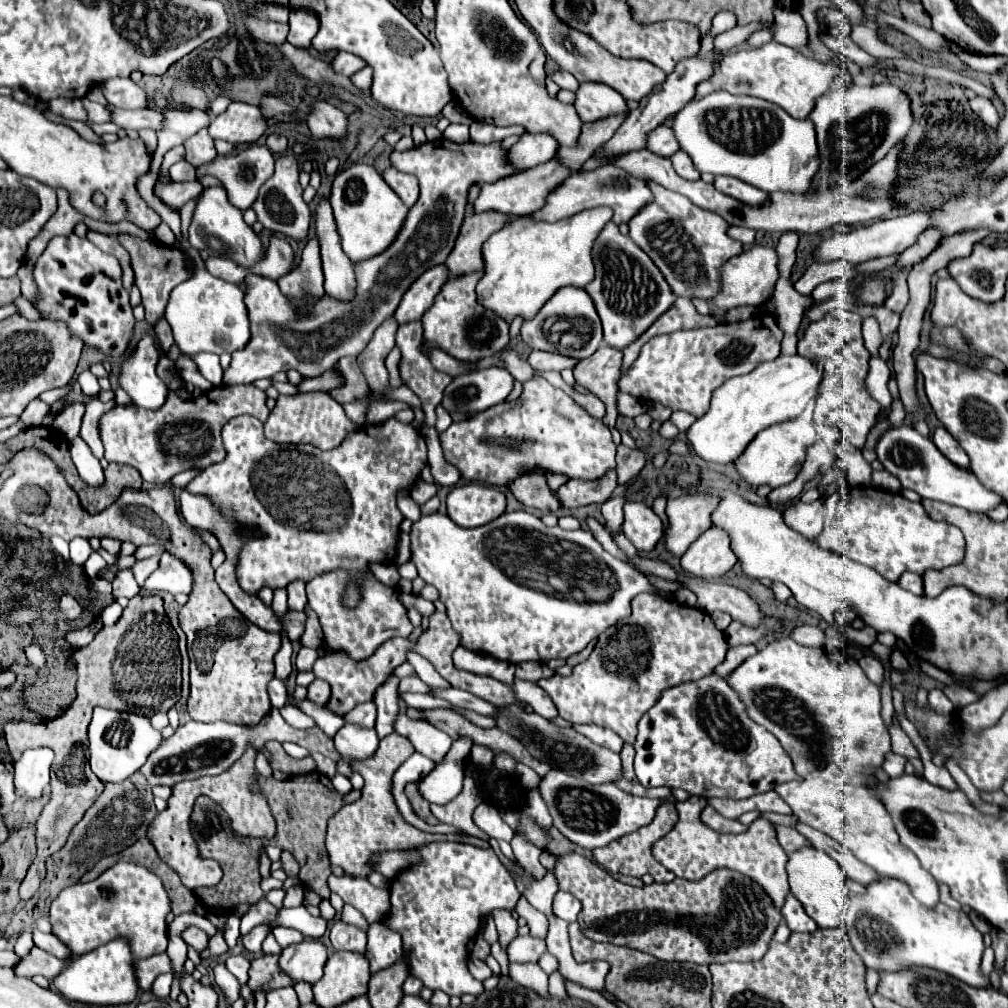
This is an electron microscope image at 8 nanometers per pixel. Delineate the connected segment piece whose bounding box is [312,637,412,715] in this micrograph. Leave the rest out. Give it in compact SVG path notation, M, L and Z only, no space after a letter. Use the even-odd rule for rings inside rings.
M402 637L388 639L386 643L382 643L378 647L378 651L374 651L374 655L370 655L370 659L364 659L362 663L354 663L354 659L350 659L350 655L346 655L346 651L337 651L319 657L313 665L313 673L315 677L322 677L332 687L332 697L326 703L326 709L330 709L336 715L344 715L346 711L350 711L350 707L372 701L374 691L380 687L380 683L394 671L396 665L406 661L408 645L412 645L412 643L408 643L408 639L402 639Z

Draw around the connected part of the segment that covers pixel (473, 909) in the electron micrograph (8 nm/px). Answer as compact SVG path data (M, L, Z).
M438 841L416 847L420 861L402 869L396 877L386 879L390 893L390 911L384 919L386 927L402 935L404 957L410 959L410 975L420 979L428 989L440 989L448 995L480 995L484 993L484 985L474 979L468 971L468 943L478 935L484 913L490 913L496 907L512 909L518 901L518 891L508 875L502 861L496 857L492 849L478 849L466 843Z

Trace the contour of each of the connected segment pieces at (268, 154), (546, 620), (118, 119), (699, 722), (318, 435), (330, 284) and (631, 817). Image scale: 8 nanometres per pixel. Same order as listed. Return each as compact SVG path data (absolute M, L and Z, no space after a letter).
M252 143L252 145L246 147L244 151L232 155L232 157L218 157L218 159L214 159L212 163L206 163L206 165L198 167L196 171L218 177L218 179L224 183L226 191L228 191L230 203L234 203L238 209L244 211L244 209L248 209L248 207L254 203L260 185L274 173L274 157L272 157L272 151L270 151L266 145Z
M514 511L514 513L504 513L502 517L476 527L476 529L464 529L458 527L454 521L448 519L444 513L432 513L432 515L422 515L410 531L410 541L412 541L412 563L418 569L418 575L432 587L438 589L440 601L446 605L446 615L454 627L454 631L460 635L460 647L466 647L470 651L486 653L492 655L494 659L502 659L508 663L524 663L524 661L540 661L548 663L550 659L568 659L574 653L580 653L594 637L598 637L602 631L618 623L620 619L630 615L630 601L638 593L656 593L656 589L648 583L648 579L636 571L634 567L622 563L620 559L612 557L602 549L602 545L594 539L590 531L578 529L578 531L564 531L558 525L556 527L546 527L536 515L526 513L526 511Z
M152 107L152 109L136 109L136 111L126 111L126 109L112 109L110 119L114 125L122 129L144 129L150 127L154 131L160 129L162 125L162 111Z
M716 673L662 691L658 703L650 707L650 711L646 711L646 715L642 715L638 723L634 749L634 771L644 787L680 787L686 793L704 799L746 799L758 793L766 793L776 785L796 777L792 761L778 739L774 739L770 731L766 731L762 725L754 723L750 715L746 715L746 705L742 703L740 695L726 683L724 677L718 677Z
M314 391L314 393L298 393L298 395L278 395L276 399L276 407L270 411L266 423L264 423L264 435L274 441L274 443L314 443L320 449L334 449L342 443L342 439L346 437L346 433L358 429L358 425L354 425L342 405L338 405L330 395L322 393L322 391Z
M322 197L320 203L316 205L314 227L316 227L316 237L320 243L326 293L336 299L352 299L354 289L356 289L352 261L342 251L340 235L332 217L332 207L326 197Z
M554 769L554 785L546 785L546 779L540 779L538 791L544 803L548 805L554 827L570 843L580 845L584 849L596 849L608 845L610 841L648 825L654 819L658 807L664 803L662 799L646 799L630 795L618 789L616 785L590 785L558 769Z

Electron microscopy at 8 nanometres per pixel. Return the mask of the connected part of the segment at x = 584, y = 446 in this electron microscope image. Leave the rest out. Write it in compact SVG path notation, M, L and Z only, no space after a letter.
M534 377L522 383L520 399L498 403L486 411L470 415L464 421L452 423L444 433L440 433L440 443L446 461L458 467L462 479L482 481L488 485L506 485L524 475L526 469L544 469L566 475L570 479L598 479L606 473L606 469L616 467L616 445L612 443L610 429L600 419L588 415L588 411L570 399L562 389L556 389L542 377Z

